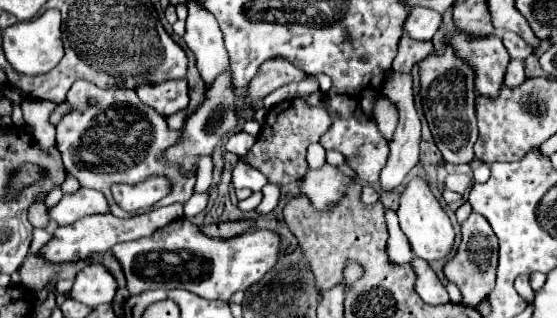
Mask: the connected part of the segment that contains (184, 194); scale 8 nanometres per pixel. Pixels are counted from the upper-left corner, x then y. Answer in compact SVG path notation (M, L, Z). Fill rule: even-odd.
M78 80L68 92L68 102L74 106L74 112L64 116L56 126L56 144L62 152L64 168L80 182L80 186L104 192L114 216L128 218L130 214L116 206L110 192L112 184L136 184L144 178L164 176L164 172L172 172L172 190L156 206L186 202L194 194L194 176L180 178L172 166L164 166L158 162L158 156L170 144L174 144L176 138L180 138L180 132L170 132L166 128L166 118L142 104L134 90L102 90L86 80ZM88 98L96 98L98 104L94 108L86 106Z

